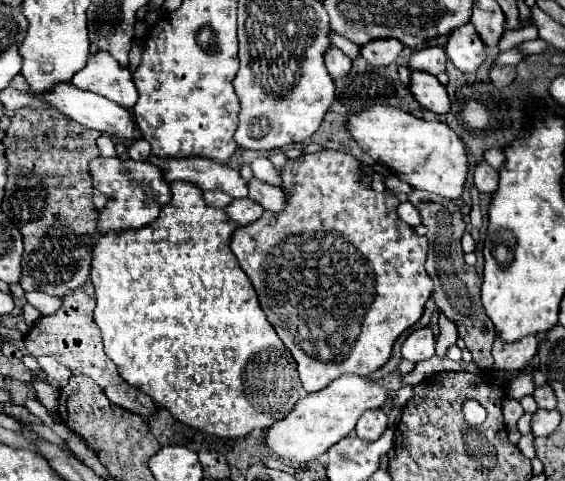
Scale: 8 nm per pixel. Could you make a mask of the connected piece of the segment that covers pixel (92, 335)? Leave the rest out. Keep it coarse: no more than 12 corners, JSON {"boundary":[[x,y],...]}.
{"boundary":[[68,293],[34,323],[26,347],[94,379],[114,405],[142,417],[154,401],[106,357],[96,301]]}

